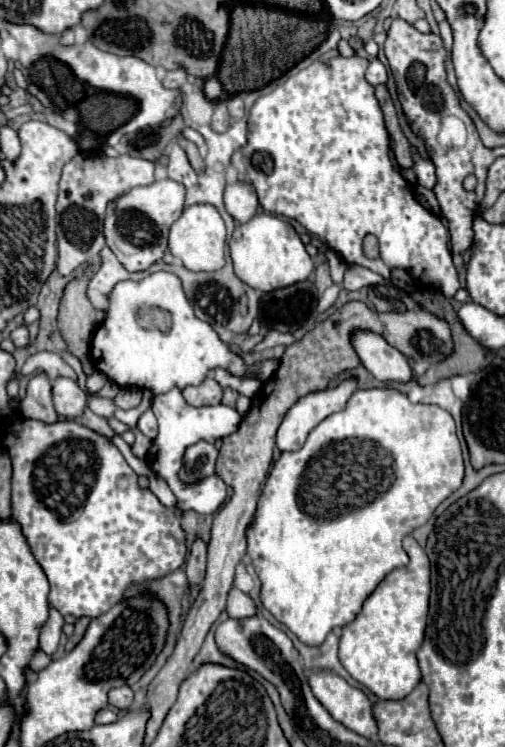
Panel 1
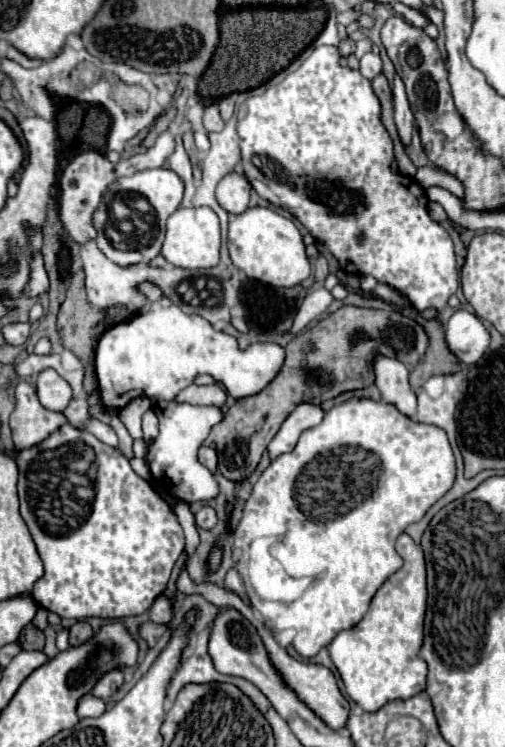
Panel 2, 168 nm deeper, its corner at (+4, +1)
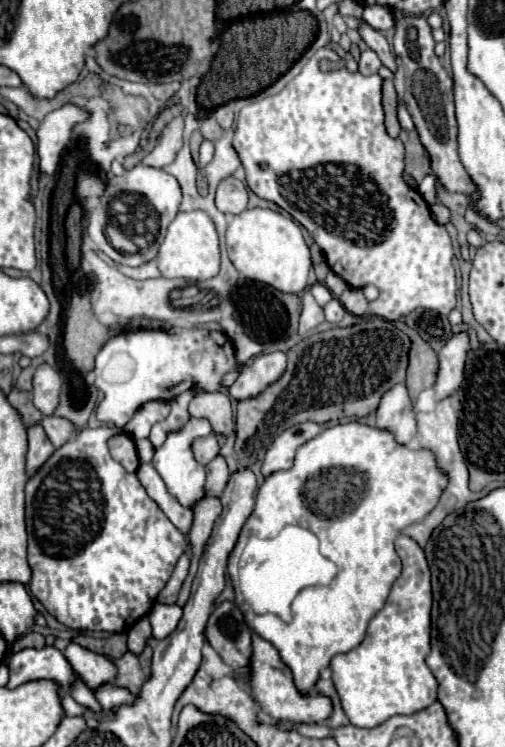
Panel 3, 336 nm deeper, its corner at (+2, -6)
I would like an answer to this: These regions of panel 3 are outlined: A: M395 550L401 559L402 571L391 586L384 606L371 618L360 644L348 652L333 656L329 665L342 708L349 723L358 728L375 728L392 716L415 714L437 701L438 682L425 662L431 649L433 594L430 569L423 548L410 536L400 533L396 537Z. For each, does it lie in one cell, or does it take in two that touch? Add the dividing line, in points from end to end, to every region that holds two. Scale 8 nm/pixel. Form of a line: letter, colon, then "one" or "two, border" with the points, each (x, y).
A: one

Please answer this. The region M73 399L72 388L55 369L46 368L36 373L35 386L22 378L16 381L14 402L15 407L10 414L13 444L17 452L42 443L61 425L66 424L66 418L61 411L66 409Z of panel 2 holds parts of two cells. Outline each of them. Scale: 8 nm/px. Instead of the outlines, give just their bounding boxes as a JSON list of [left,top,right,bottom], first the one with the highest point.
[[35,368,73,412],[9,378,66,452]]

